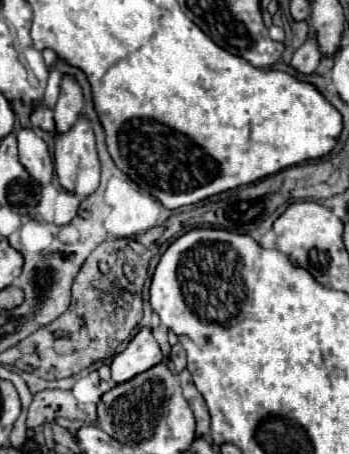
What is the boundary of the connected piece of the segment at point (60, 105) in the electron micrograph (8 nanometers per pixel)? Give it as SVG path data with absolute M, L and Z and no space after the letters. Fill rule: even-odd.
M65 75L61 79L61 93L55 105L57 131L67 131L77 121L81 109L83 109L83 91L71 75Z

